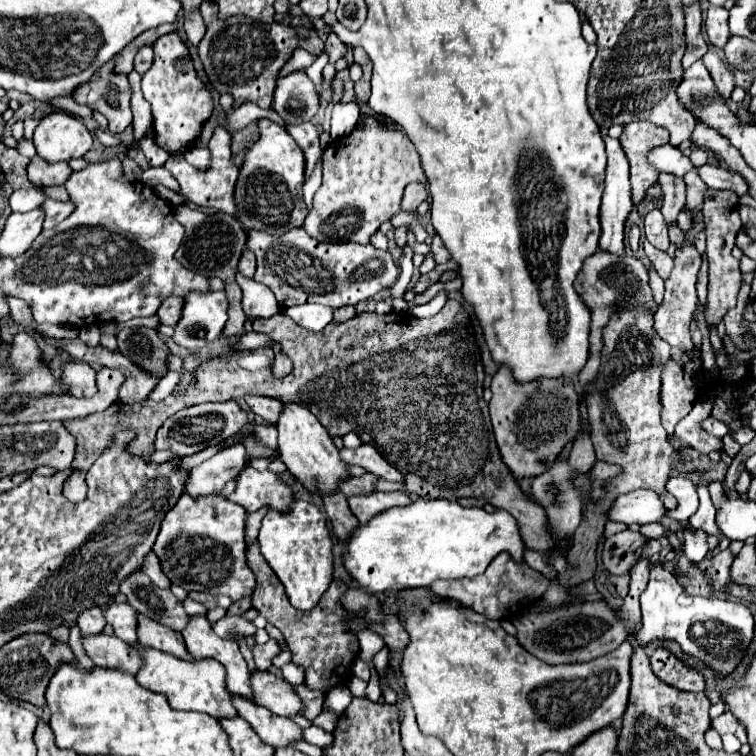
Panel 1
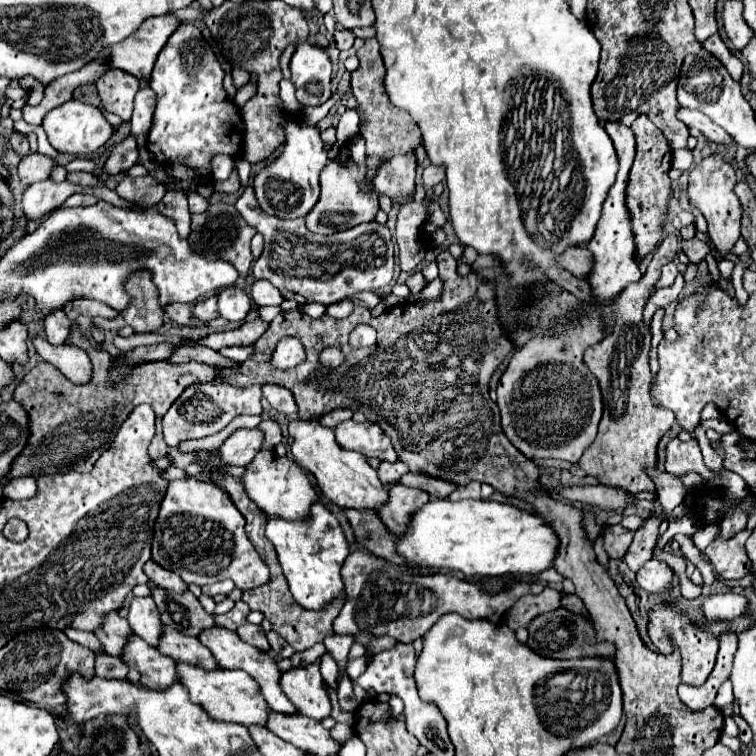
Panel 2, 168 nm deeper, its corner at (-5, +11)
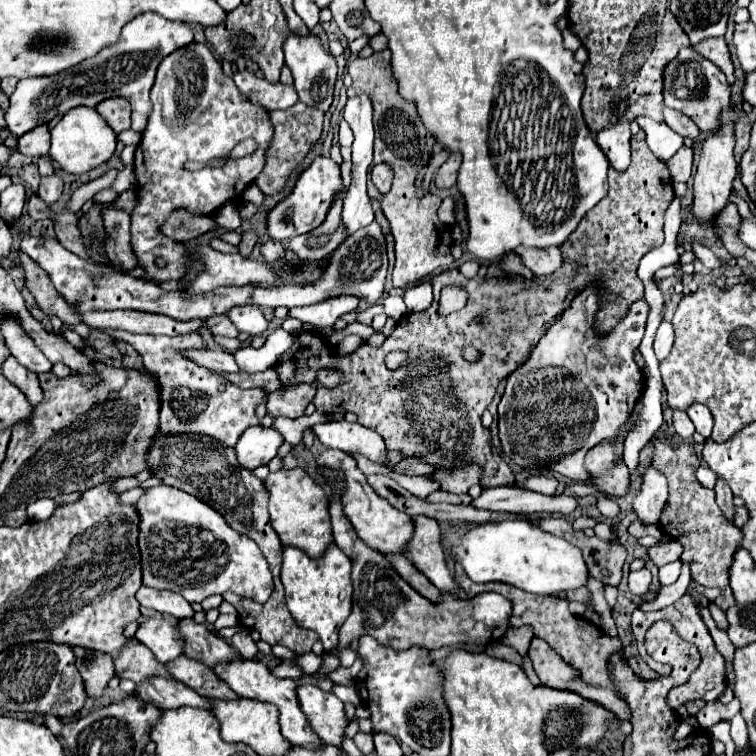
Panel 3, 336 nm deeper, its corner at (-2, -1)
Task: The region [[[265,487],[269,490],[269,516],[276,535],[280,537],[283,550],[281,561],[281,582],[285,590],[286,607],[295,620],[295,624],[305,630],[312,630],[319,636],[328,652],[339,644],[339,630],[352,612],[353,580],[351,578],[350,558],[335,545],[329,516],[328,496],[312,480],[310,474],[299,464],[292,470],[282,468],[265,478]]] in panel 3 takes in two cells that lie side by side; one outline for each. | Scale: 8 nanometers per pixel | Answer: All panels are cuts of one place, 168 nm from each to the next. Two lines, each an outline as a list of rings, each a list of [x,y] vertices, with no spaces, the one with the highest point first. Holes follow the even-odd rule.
[[[299,464],[292,470],[282,468],[270,473],[265,478],[265,487],[269,490],[270,521],[282,545],[299,548],[314,560],[324,556],[328,547],[335,544],[326,492]]]
[[[335,544],[328,547],[324,556],[311,559],[299,548],[284,547],[281,561],[281,582],[285,590],[286,607],[295,624],[312,630],[319,636],[328,652],[339,644],[339,630],[352,612],[353,580],[350,558]]]

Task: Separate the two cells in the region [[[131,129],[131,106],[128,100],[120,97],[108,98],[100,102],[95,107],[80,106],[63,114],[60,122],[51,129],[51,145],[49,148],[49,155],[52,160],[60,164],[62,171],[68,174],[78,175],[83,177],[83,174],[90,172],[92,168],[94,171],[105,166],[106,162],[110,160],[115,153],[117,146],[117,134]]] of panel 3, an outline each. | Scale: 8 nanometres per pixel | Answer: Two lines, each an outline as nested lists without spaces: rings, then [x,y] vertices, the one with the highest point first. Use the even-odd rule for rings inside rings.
[[[120,97],[108,98],[95,108],[116,135],[131,129],[131,106],[128,100]]]
[[[80,106],[63,114],[60,122],[51,129],[49,155],[60,164],[62,171],[83,177],[83,174],[105,166],[115,153],[117,135],[100,116],[95,107]]]

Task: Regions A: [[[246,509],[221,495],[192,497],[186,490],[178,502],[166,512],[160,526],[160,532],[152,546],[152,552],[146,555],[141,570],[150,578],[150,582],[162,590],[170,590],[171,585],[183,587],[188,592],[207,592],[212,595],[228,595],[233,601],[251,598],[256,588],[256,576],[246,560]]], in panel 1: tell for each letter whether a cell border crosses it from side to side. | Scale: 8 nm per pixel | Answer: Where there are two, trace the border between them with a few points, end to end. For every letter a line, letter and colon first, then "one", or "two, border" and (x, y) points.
A: two, border (153, 551), (162, 573), (171, 584)

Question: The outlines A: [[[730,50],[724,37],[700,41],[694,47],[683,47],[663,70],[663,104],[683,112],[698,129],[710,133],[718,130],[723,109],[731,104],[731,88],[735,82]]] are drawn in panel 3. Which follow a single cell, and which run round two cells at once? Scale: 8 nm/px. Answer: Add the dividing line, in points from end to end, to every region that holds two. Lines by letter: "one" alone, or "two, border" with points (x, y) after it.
A: two, border (692, 47), (709, 59), (723, 73), (730, 85)

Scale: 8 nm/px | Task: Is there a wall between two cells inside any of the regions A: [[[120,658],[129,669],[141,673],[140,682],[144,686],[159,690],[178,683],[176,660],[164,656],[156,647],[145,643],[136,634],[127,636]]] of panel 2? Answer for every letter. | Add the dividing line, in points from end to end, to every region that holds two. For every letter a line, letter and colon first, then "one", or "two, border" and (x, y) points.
A: one

